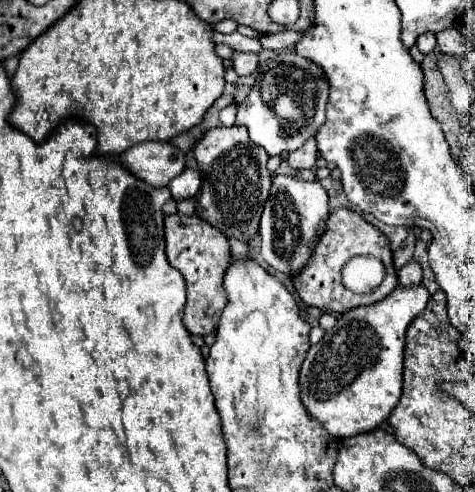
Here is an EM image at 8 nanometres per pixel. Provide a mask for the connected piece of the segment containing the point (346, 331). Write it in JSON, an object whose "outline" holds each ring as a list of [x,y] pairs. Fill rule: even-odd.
{"outline":[[[397,285],[383,301],[343,313],[321,343],[309,349],[301,367],[301,399],[333,437],[353,437],[387,421],[401,397],[405,331],[427,301],[429,291],[423,285]]]}

